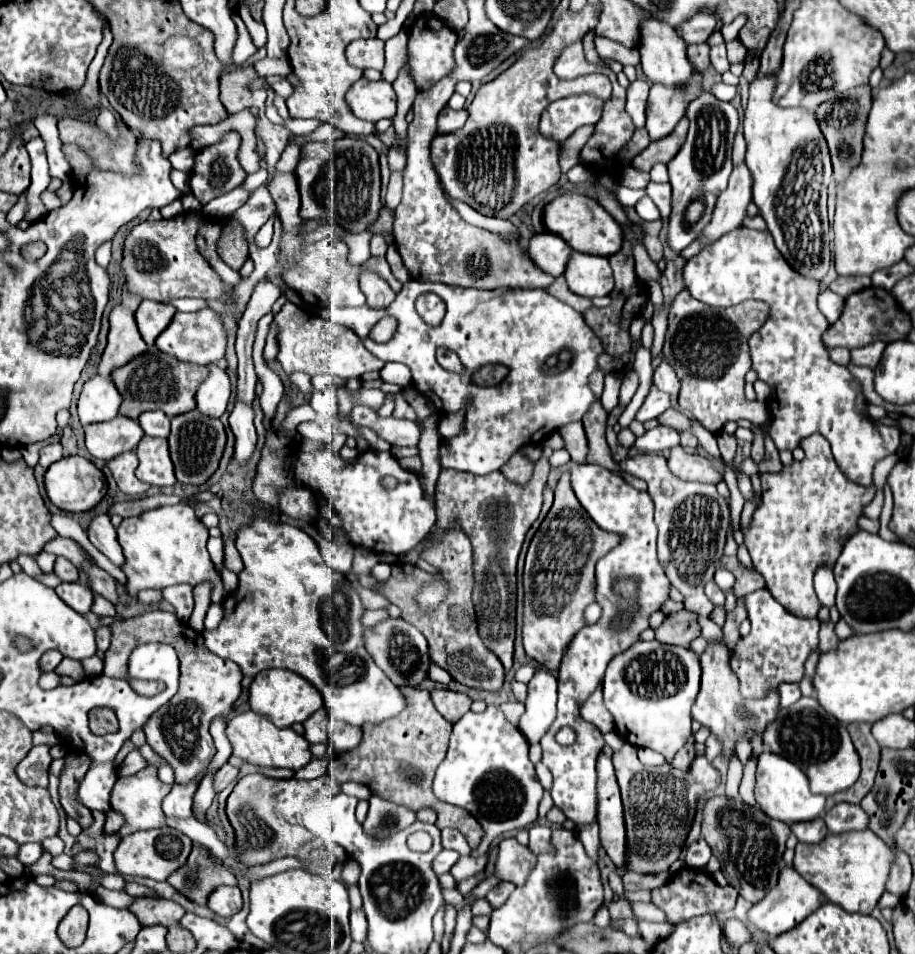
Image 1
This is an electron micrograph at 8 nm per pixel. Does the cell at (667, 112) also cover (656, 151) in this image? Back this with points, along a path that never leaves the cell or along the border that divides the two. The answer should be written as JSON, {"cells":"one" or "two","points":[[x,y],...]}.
{"cells":"two","points":[[651,141],[666,138],[666,135],[669,135],[682,120],[682,117],[685,116]]}

